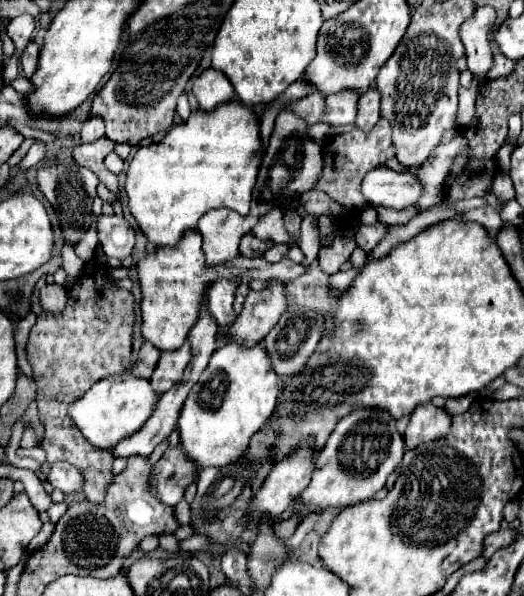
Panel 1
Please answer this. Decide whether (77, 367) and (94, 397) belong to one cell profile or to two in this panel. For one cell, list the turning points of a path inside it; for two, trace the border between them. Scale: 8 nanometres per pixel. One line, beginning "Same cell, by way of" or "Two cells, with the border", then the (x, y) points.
Two cells, with the border (80, 434), (69, 418), (69, 406), (83, 396), (95, 382), (126, 372)

